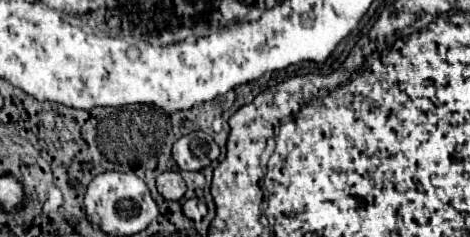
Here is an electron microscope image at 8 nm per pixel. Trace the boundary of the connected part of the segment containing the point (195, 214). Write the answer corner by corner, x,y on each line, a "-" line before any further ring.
187,199
183,201
183,213
191,219
191,221
201,221
207,213
207,207
201,199

